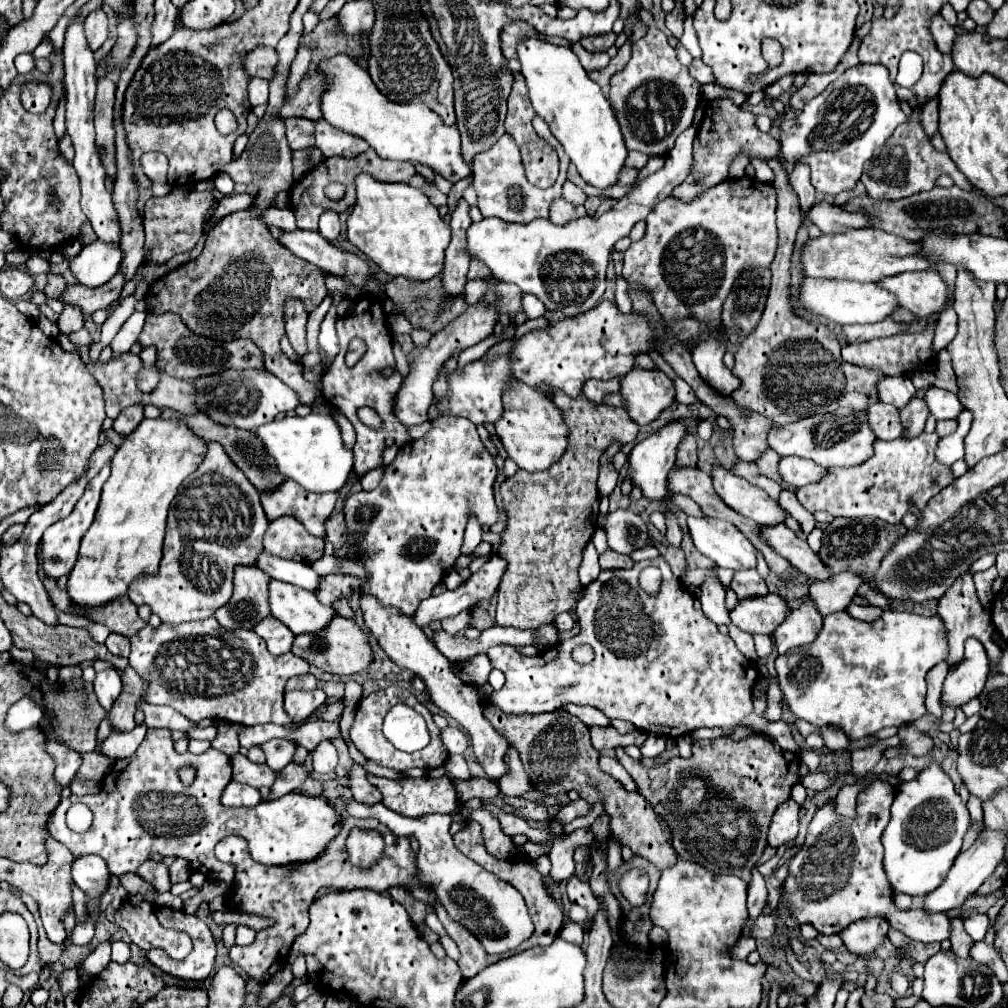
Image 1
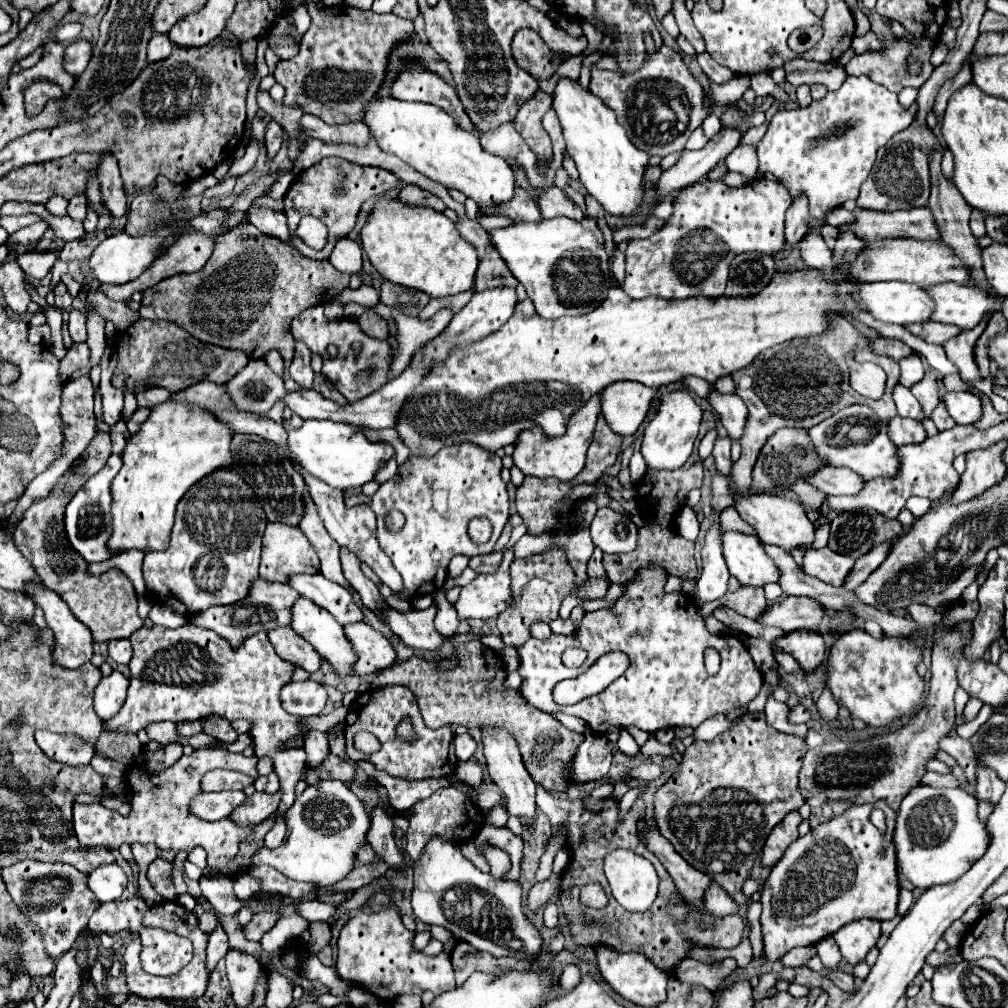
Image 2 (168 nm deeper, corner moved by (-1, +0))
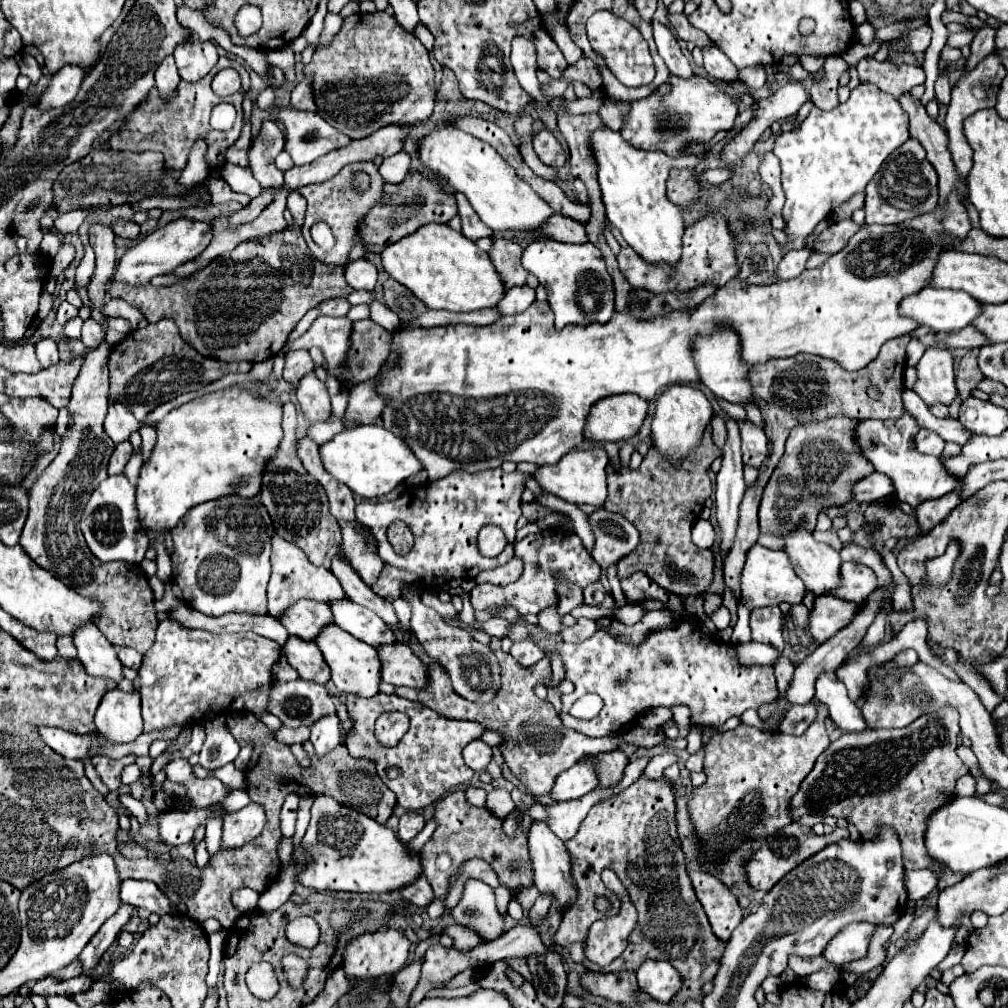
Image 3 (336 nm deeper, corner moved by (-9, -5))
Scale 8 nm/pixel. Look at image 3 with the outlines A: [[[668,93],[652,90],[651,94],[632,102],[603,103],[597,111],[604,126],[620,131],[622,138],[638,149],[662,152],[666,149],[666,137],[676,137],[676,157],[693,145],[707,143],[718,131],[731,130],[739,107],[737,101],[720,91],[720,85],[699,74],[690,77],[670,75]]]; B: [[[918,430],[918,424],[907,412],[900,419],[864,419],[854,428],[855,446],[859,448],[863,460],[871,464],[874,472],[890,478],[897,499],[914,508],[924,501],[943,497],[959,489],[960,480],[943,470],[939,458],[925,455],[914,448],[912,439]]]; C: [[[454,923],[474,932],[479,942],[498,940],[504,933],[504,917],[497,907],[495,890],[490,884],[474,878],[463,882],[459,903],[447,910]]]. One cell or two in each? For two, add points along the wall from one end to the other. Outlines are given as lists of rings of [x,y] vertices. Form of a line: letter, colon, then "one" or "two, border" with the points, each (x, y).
A: two, border (630, 102), (627, 111), (623, 115), (623, 123), (620, 130)
B: one
C: one

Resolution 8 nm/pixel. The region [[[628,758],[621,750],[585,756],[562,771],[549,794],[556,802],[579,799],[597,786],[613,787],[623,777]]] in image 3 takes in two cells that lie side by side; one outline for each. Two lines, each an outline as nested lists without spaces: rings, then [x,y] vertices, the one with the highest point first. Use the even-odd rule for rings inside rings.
[[[621,750],[600,753],[583,757],[585,760],[596,760],[599,787],[613,787],[623,777],[624,768],[628,765],[628,758]]]
[[[582,759],[562,771],[549,794],[556,802],[579,799],[599,786],[596,760]]]

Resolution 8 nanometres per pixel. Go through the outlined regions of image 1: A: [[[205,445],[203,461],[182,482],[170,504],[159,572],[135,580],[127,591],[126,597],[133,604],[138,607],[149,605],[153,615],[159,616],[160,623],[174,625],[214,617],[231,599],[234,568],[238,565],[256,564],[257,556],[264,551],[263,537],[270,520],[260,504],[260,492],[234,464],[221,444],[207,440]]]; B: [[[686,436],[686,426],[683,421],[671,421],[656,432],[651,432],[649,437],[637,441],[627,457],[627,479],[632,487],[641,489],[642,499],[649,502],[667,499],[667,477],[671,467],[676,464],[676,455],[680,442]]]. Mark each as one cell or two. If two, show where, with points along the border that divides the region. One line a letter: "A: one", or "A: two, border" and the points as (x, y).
A: one
B: one

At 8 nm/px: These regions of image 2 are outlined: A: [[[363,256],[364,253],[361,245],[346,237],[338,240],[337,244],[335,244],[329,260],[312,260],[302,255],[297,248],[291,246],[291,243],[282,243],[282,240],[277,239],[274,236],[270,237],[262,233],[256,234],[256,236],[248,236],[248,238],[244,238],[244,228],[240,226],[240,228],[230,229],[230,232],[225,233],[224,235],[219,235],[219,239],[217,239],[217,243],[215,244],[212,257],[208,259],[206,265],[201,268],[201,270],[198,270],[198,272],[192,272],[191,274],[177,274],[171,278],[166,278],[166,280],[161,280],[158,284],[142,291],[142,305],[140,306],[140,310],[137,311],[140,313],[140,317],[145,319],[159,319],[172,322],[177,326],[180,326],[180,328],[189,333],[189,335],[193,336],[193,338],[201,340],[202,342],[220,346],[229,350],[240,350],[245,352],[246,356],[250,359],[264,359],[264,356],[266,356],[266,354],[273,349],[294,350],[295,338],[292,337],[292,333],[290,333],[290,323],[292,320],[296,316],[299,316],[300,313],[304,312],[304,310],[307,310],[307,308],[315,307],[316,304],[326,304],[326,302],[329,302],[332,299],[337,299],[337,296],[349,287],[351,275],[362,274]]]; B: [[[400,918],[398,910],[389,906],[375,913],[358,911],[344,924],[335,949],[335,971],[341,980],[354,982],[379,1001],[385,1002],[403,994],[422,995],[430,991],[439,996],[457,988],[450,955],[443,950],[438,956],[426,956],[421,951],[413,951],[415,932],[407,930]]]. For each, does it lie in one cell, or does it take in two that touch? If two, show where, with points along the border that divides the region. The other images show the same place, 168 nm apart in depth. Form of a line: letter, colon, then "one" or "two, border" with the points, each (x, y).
A: two, border (329, 260), (337, 269), (350, 275)
B: one

